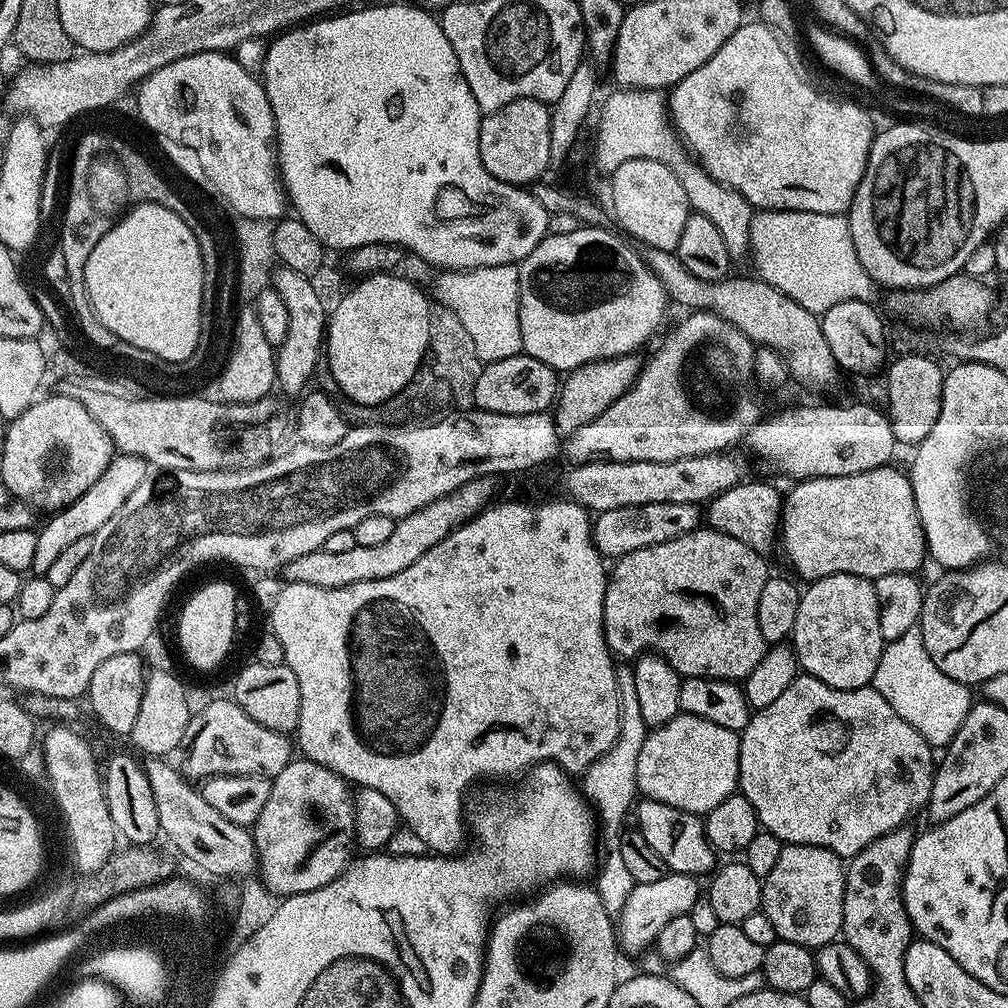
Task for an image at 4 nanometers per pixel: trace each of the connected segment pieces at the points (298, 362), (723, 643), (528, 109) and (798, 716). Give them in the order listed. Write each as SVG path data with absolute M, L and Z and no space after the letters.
M280 266L273 271L271 287L281 295L289 312L289 329L285 341L277 348L276 381L279 391L288 398L299 397L306 389L318 358L322 356L327 331L327 317L309 277Z
M707 526L617 559L610 568L604 599L604 637L613 657L632 662L652 653L662 656L682 678L742 682L770 647L762 638L762 630L758 630L758 598L762 598L762 586L766 586L770 575L764 560L746 542Z
M518 98L498 110L481 115L480 118L480 157L482 166L494 178L498 178L507 184L517 186L527 186L539 181L544 175L543 172L549 170L550 160L550 108L540 100L534 98Z
M807 674L797 675L794 682L790 682L790 687L786 689L777 700L765 708L757 708L753 711L750 722L745 726L744 731L739 733L740 737L740 783L738 785L739 795L754 806L754 814L758 814L758 822L761 829L774 838L778 838L781 845L785 844L805 844L806 846L822 846L830 850L835 856L841 858L851 858L857 856L870 842L890 834L895 828L903 828L909 823L915 812L923 813L928 804L931 794L931 784L934 771L934 749L931 744L910 726L910 722L902 722L894 710L890 710L890 702L882 698L875 688L855 688L854 690L838 690L826 686L818 678Z

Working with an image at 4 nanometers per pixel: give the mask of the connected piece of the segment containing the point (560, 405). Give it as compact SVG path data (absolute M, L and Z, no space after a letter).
M633 354L616 356L612 360L595 360L567 373L563 377L562 387L554 401L557 429L564 434L576 432L582 426L586 426L586 422L598 418L598 414L614 406L614 402L618 402L618 398L622 398L622 394L626 394L626 390L630 390L638 378L642 367L642 360L638 357L639 355Z

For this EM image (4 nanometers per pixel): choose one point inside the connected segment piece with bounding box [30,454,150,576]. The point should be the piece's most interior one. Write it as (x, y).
(91, 511)

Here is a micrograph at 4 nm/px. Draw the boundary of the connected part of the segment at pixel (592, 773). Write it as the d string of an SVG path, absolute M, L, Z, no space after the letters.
M631 671L619 673L620 678L620 729L614 746L602 758L598 758L582 774L582 791L589 804L594 806L599 831L602 833L602 859L595 873L594 887L602 898L602 906L611 909L614 902L623 902L633 886L630 870L622 862L620 838L618 833L625 827L624 819L629 819L638 800L636 783L638 782L638 754L642 751L642 742L646 742L650 729L642 718L642 709L638 706L638 693L634 690L634 678Z

